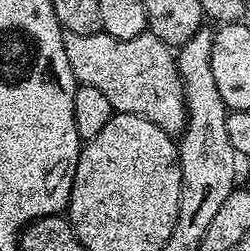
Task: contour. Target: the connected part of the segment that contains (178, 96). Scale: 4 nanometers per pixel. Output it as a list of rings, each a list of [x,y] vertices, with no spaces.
[[[147,33],[129,39],[115,39],[106,34],[65,34],[66,58],[77,84],[94,85],[110,100],[113,112],[146,117],[158,129],[176,137],[188,121],[184,108],[184,90],[173,48]]]

